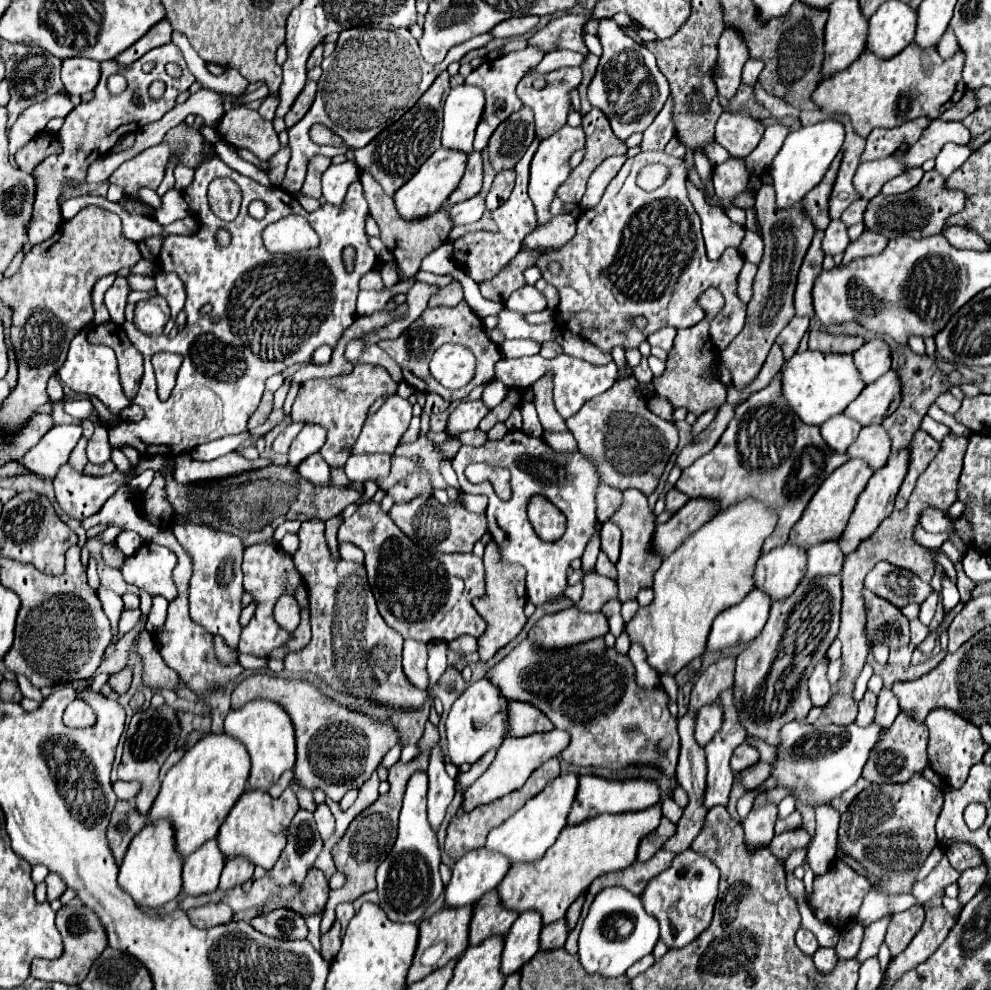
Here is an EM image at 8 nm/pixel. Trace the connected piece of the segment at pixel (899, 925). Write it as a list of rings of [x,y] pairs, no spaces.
[[[920,904],[892,916],[886,932],[886,944],[892,956],[898,956],[902,950],[906,950],[906,946],[922,926],[922,922],[924,922],[924,908]]]

